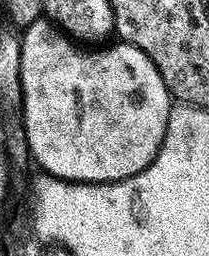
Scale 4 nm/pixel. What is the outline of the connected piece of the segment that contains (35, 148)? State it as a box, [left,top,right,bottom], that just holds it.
[20,17,174,183]

